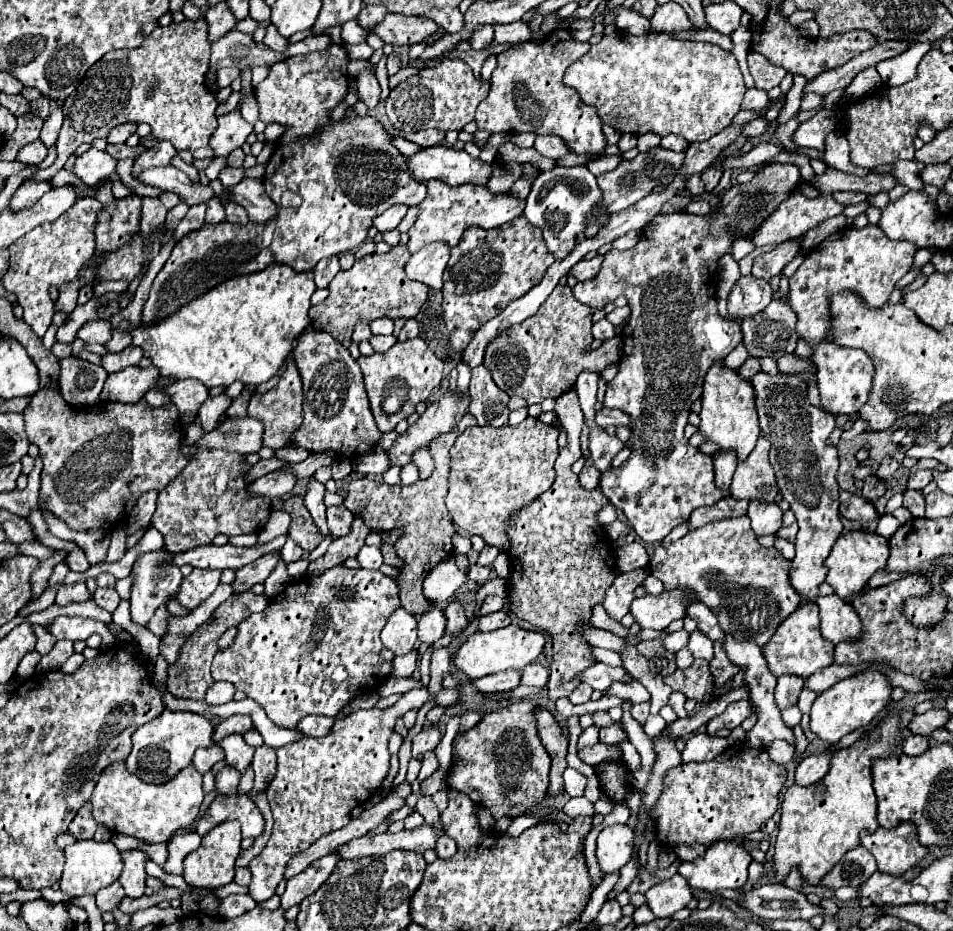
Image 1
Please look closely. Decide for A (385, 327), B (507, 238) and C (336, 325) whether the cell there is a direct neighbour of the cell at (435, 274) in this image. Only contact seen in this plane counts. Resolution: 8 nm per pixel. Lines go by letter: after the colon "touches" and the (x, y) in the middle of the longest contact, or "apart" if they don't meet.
A: apart
B: touches (445, 268)
C: touches (410, 277)

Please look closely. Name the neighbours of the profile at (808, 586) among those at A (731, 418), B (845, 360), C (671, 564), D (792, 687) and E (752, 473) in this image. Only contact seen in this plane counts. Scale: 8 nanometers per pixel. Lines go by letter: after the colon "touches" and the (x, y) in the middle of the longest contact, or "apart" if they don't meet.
A: touches (755, 407)
B: touches (828, 411)
C: touches (791, 583)
D: apart
E: touches (769, 460)

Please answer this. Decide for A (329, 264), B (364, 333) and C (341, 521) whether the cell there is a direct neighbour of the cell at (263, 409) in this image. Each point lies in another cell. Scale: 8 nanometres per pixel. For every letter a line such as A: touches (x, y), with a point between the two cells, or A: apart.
A: apart
B: apart
C: apart

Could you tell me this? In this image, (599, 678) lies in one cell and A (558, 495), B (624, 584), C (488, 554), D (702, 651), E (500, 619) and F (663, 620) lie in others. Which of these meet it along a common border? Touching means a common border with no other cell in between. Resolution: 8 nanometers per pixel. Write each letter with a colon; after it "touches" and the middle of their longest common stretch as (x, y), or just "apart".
A: touches (582, 671)
B: apart
C: apart
D: apart
E: apart
F: apart

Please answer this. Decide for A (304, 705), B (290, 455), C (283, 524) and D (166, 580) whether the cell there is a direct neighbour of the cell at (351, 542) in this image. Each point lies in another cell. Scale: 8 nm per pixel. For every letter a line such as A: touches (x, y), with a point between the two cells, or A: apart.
A: touches (325, 570)
B: apart
C: apart
D: apart

